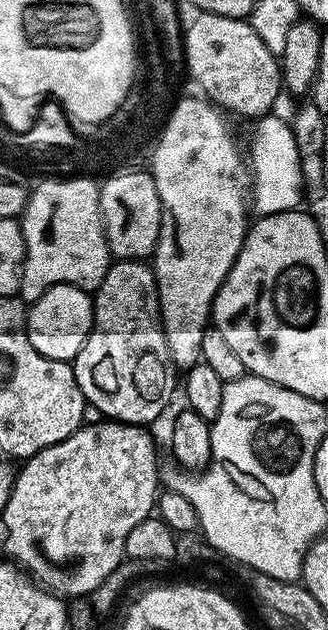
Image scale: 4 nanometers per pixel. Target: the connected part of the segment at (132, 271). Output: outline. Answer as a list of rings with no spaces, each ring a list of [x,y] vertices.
[[[114,260],[110,264],[109,269],[105,272],[103,283],[95,290],[93,300],[93,330],[91,330],[89,338],[83,343],[82,350],[79,351],[76,358],[71,362],[75,371],[75,379],[79,383],[79,387],[83,391],[86,402],[90,406],[93,405],[98,409],[100,416],[105,419],[115,421],[123,421],[127,425],[143,425],[148,426],[149,421],[153,421],[165,408],[169,405],[169,400],[173,397],[173,373],[175,374],[175,366],[169,352],[167,351],[167,343],[163,335],[163,327],[161,326],[161,312],[159,311],[159,303],[157,302],[157,281],[153,278],[153,270],[145,261],[119,261]]]

